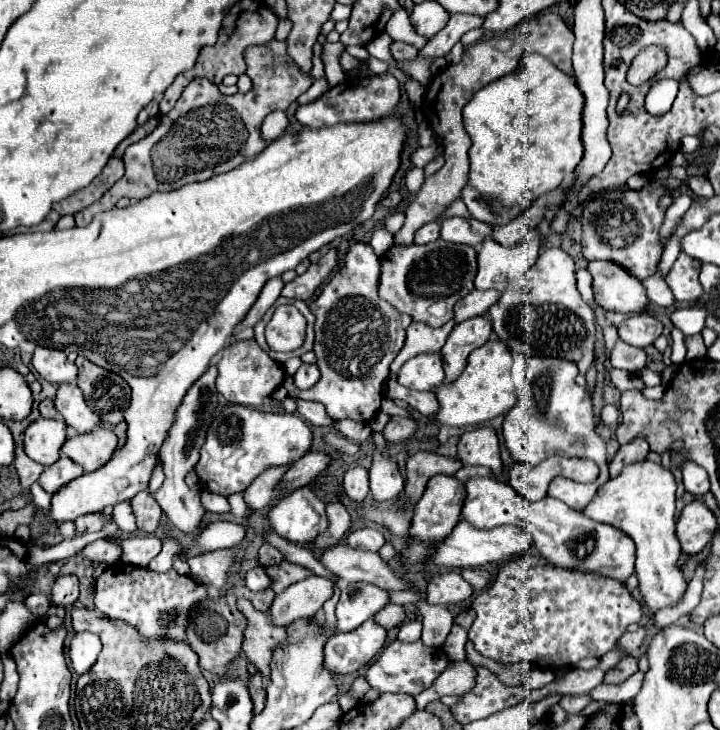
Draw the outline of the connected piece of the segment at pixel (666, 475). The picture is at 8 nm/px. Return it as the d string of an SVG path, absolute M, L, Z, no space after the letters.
M642 461L636 465L626 467L626 471L622 471L622 475L618 475L616 479L608 479L594 495L592 503L586 505L582 509L582 513L586 517L590 517L592 521L598 523L606 523L612 527L618 527L620 531L624 531L626 535L632 537L632 541L638 547L638 561L636 561L636 577L640 581L640 595L644 605L648 607L648 611L654 615L656 611L664 609L664 607L674 607L682 595L686 593L688 581L684 577L684 573L678 567L678 559L680 559L680 545L678 539L674 535L674 501L676 501L676 481L670 469L664 469L662 465L654 463L654 461Z

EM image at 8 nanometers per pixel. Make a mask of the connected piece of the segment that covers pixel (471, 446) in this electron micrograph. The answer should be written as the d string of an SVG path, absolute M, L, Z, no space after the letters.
M492 427L466 431L458 441L458 459L462 465L482 465L492 471L492 477L502 481L502 459L498 437Z

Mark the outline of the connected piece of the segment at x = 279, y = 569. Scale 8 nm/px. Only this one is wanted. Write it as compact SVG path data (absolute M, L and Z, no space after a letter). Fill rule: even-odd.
M282 561L282 563L274 565L274 567L268 567L266 572L272 579L272 589L276 594L290 587L292 583L302 581L302 579L306 579L308 575L312 575L310 569L300 567L300 565L294 565L294 563L290 563L290 561Z

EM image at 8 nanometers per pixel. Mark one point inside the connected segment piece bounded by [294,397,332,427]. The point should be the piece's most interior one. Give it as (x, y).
(315, 413)

